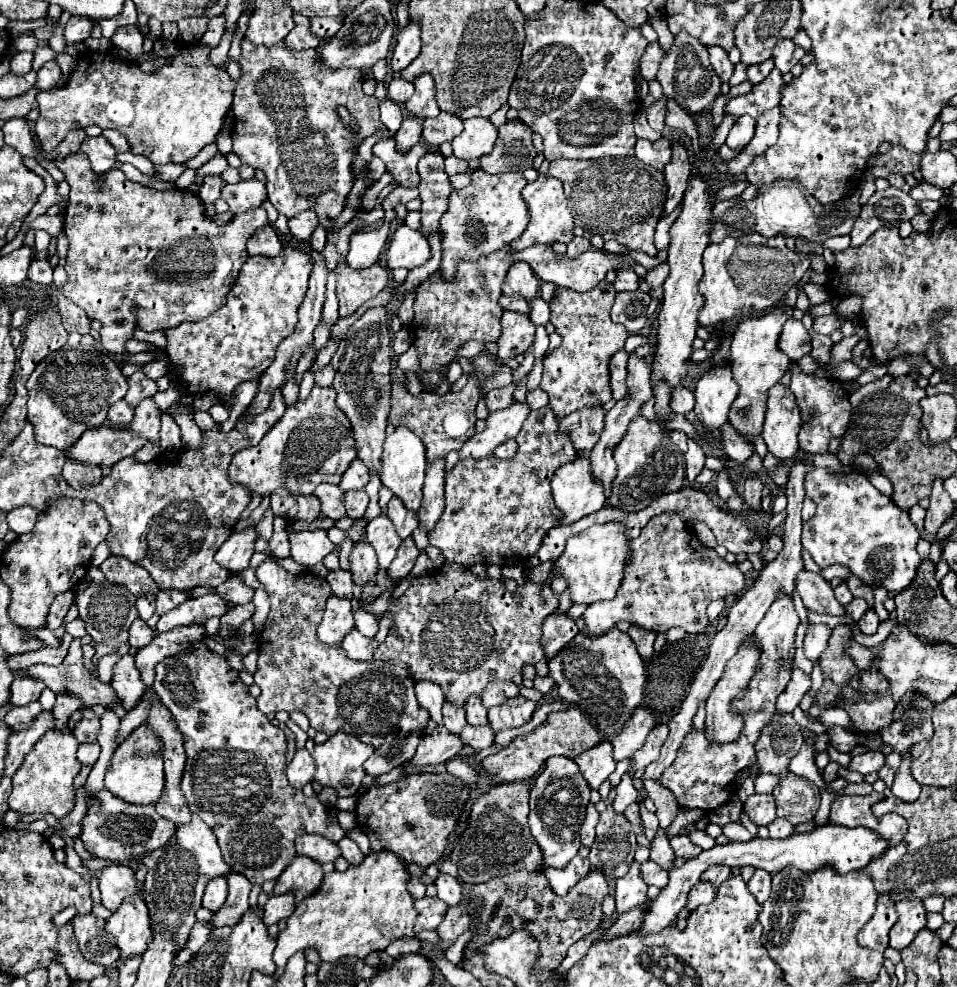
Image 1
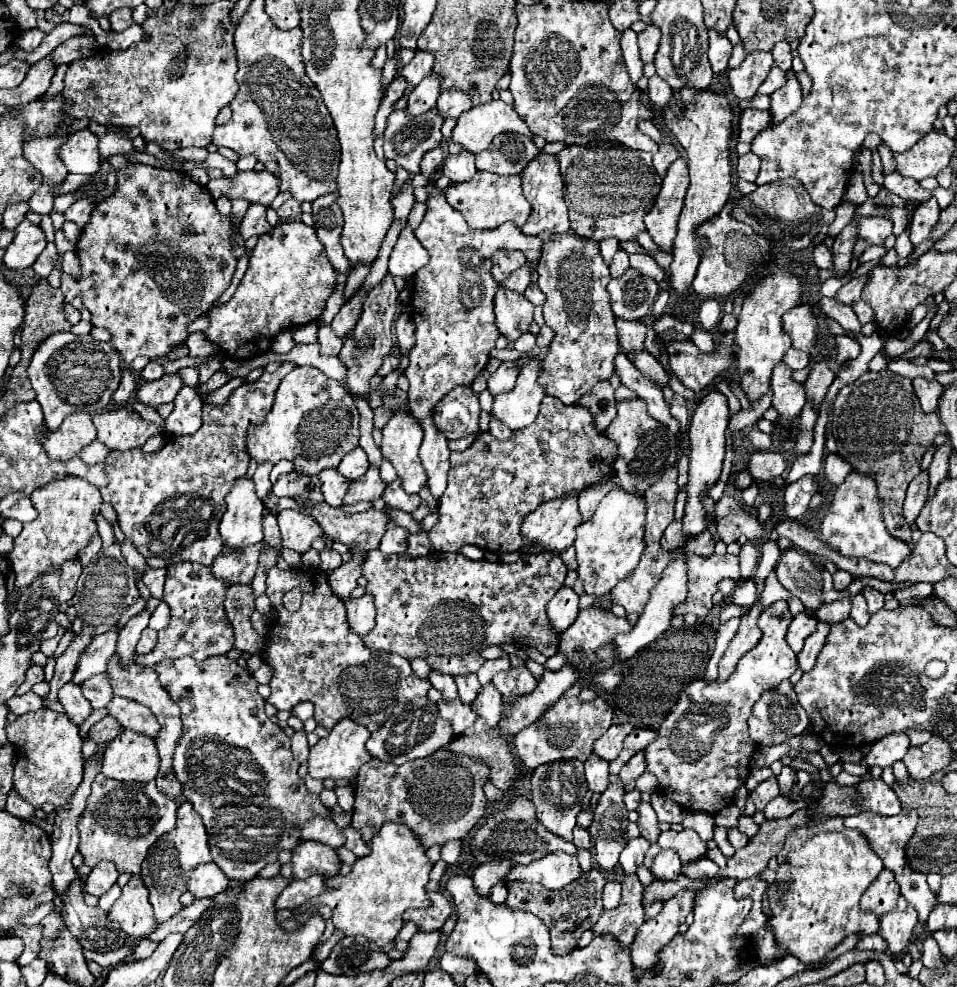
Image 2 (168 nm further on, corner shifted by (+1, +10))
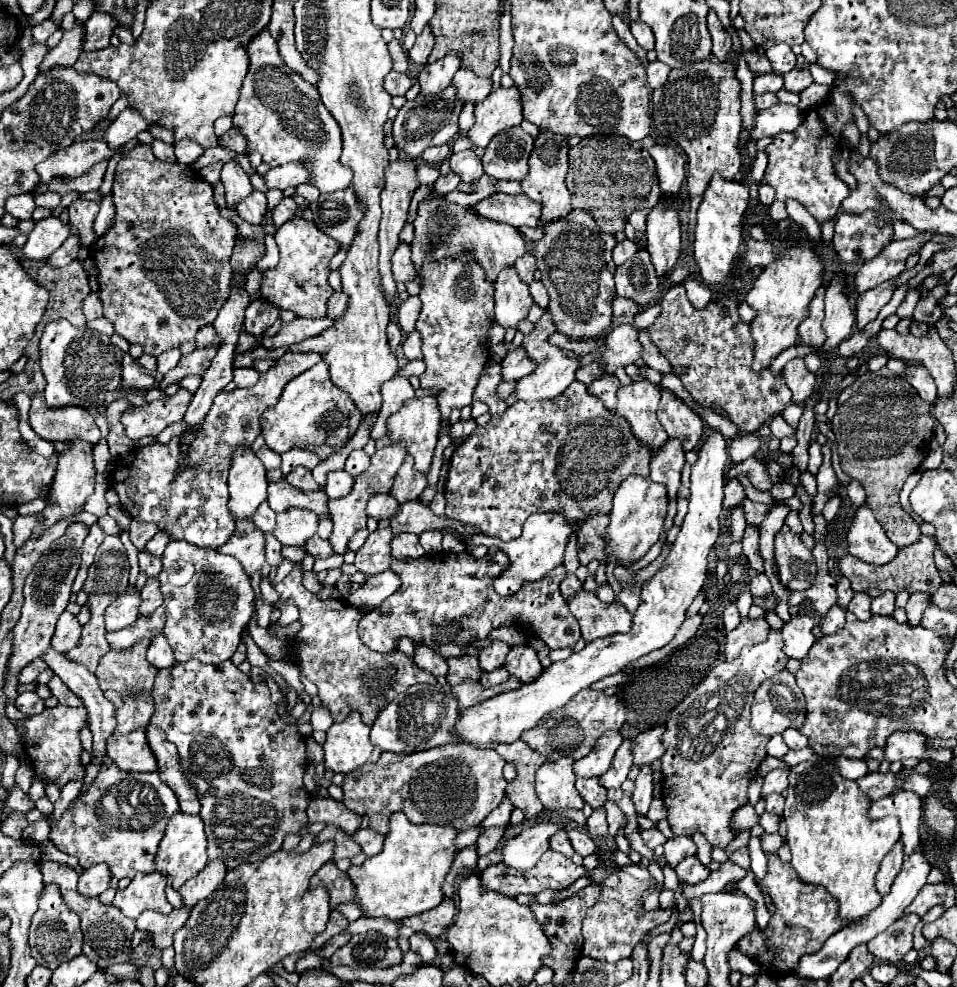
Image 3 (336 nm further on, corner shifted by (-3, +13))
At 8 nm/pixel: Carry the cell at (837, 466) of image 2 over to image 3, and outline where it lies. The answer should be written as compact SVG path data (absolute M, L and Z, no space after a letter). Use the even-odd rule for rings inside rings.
M852 481L852 483L848 485L846 495L848 495L848 499L850 499L850 503L852 503L854 507L860 507L860 505L864 503L864 499L866 499L866 493L864 493L864 489L862 489L862 485L860 485L858 481Z

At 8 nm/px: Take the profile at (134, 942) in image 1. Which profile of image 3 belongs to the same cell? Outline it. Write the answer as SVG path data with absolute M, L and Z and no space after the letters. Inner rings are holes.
M140 873L126 889L118 889L112 905L120 907L120 911L132 919L136 919L146 909L168 913L172 911L172 905L166 901L164 887L166 877L162 873Z

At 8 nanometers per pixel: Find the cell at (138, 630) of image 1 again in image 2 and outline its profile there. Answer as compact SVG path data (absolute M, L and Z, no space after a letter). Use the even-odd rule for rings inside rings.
M146 628L142 630L142 636L140 636L140 642L136 646L136 654L146 654L148 650L152 650L156 646L156 632Z

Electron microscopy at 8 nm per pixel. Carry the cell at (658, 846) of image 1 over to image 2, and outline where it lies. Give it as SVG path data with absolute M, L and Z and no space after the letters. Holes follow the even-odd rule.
M640 802L638 812L640 812L640 818L638 818L640 834L642 834L648 842L656 842L658 836L660 836L660 828L658 828L658 818L656 818L654 808L652 808L648 802Z

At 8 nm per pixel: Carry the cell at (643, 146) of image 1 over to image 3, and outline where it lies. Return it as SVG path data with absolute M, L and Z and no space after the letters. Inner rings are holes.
M652 145L650 157L656 163L656 175L660 181L662 195L676 195L686 177L686 161L674 149L666 145Z

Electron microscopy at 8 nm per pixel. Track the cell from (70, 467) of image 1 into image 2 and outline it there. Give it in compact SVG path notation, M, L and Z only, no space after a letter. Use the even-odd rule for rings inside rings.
M80 412L68 416L56 432L48 432L44 448L52 460L72 460L90 442L96 440L96 428L92 426L92 416Z

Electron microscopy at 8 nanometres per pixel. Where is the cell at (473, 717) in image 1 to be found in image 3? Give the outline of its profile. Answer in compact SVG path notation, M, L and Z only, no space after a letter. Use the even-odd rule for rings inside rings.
M462 655L462 657L450 657L448 663L448 675L446 681L450 685L462 683L464 679L480 679L480 665L476 655Z

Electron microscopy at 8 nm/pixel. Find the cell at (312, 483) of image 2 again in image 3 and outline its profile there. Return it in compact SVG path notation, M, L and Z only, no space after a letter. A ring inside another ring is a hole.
M296 467L288 473L286 481L290 485L294 485L296 489L302 489L302 491L318 491L318 483L314 481L312 477L312 471L306 469L306 467Z

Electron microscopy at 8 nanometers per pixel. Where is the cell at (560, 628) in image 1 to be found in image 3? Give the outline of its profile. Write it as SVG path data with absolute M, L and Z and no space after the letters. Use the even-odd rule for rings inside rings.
M566 573L564 579L562 579L562 583L560 583L560 591L562 591L562 595L564 595L564 597L574 595L578 589L582 589L582 583L578 581L578 577L576 577L574 573Z

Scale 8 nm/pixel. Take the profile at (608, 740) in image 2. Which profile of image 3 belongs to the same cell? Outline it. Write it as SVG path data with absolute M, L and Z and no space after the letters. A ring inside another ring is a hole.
M606 731L598 739L598 743L590 751L590 755L586 755L574 763L574 775L578 779L580 777L588 779L588 777L604 775L608 771L612 759L614 759L614 753L620 747L620 743L622 743L622 735L618 731Z

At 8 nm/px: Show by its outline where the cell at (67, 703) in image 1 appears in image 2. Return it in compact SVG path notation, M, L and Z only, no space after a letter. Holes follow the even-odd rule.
M112 628L106 634L96 636L90 642L90 646L84 650L84 654L80 654L76 672L74 672L70 682L80 686L84 680L88 680L88 678L92 678L96 674L102 674L106 670L112 654L114 654L116 638L118 638L118 628Z

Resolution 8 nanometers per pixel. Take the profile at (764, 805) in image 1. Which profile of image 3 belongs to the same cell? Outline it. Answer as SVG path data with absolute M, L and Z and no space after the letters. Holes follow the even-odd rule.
M774 769L764 777L764 787L762 787L762 795L768 793L782 793L788 787L788 773L786 769Z

